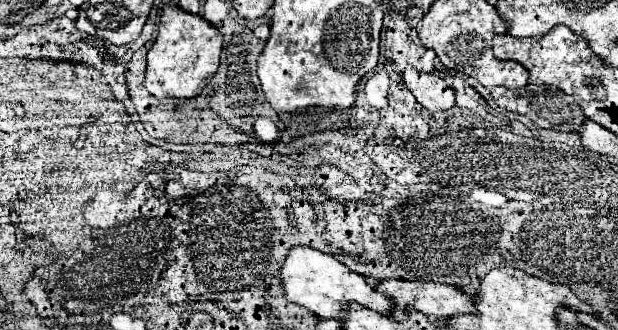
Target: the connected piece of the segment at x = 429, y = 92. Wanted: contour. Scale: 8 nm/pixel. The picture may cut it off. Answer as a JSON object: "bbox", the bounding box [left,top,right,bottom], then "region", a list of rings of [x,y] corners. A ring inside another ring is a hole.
{"bbox":[404,67,454,111],"region":[[[408,67],[404,71],[404,83],[414,93],[416,101],[428,111],[446,111],[454,107],[454,91],[434,73],[420,73]]]}

